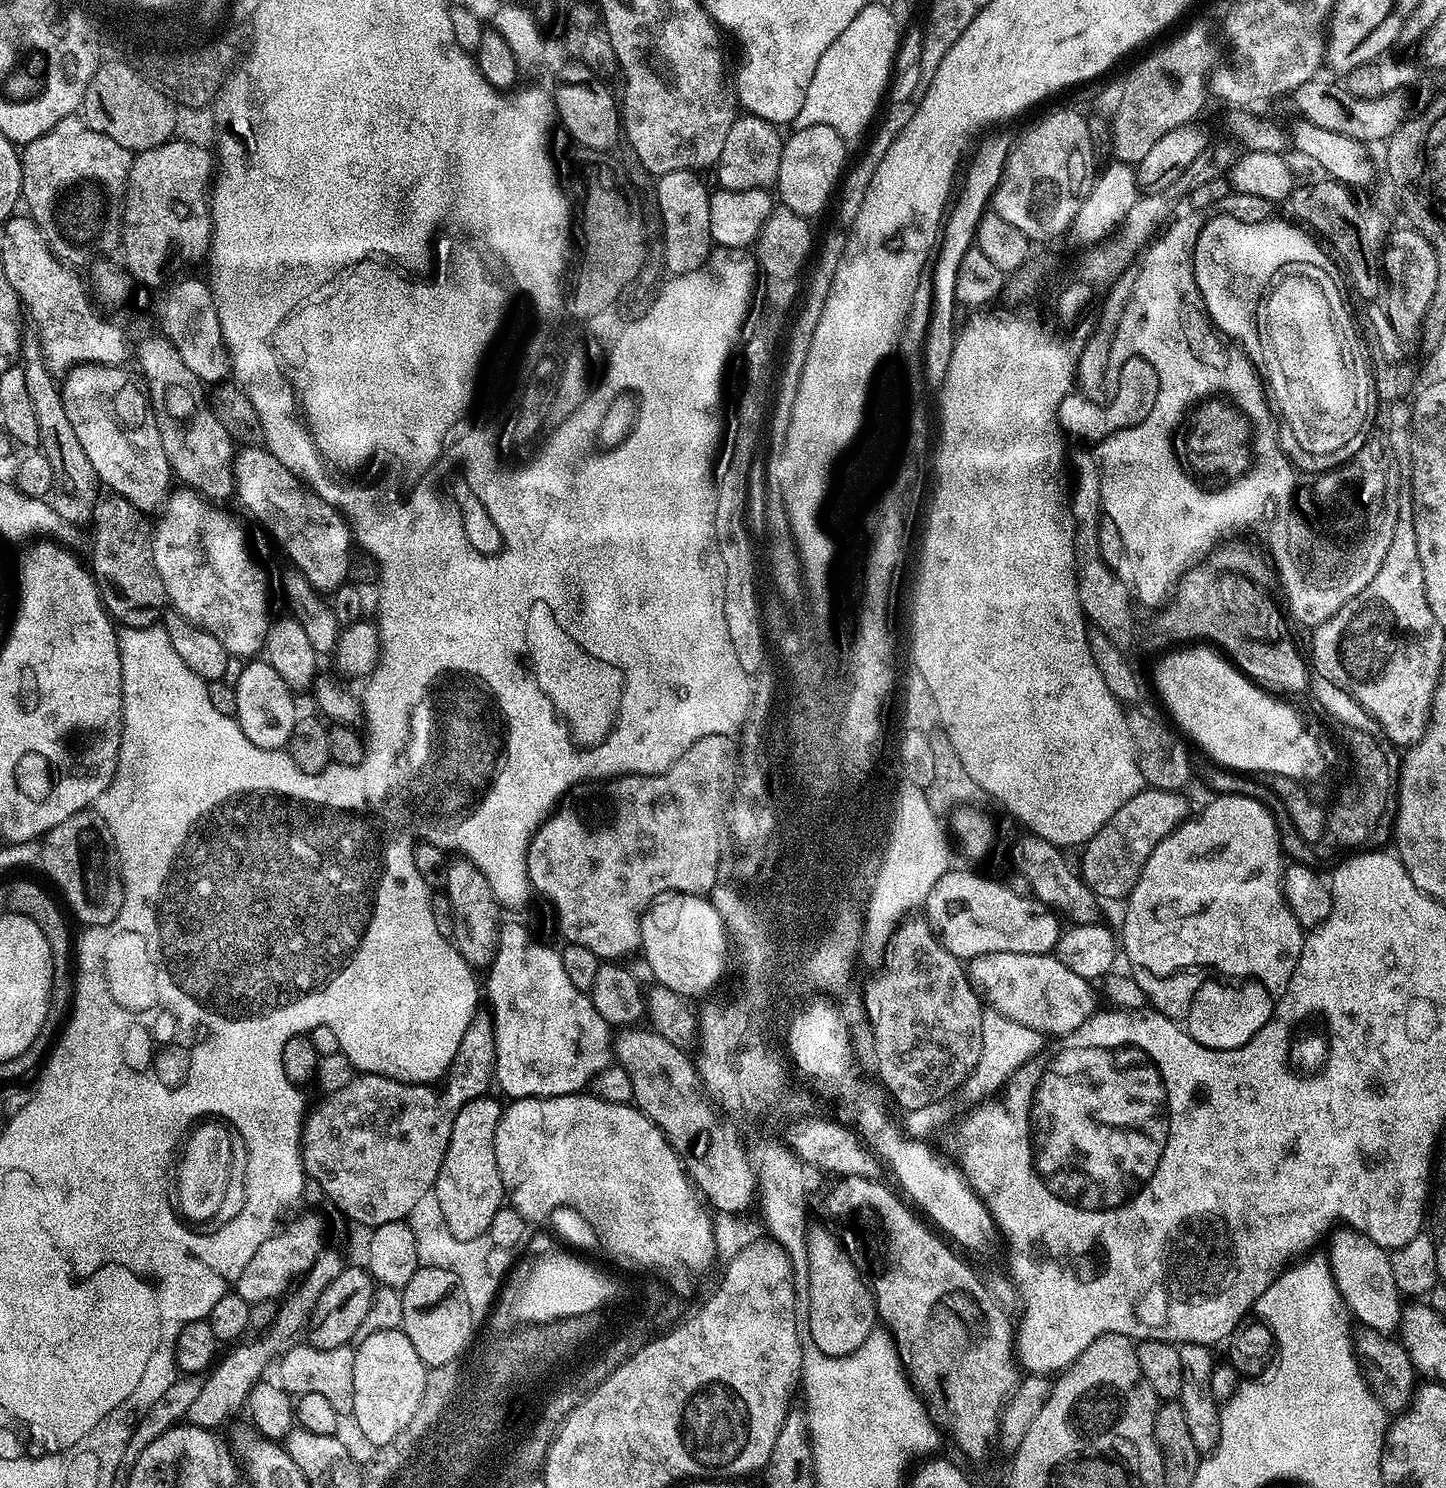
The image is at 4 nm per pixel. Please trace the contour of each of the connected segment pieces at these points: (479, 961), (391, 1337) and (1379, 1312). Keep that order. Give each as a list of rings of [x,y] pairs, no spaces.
[[[453,859],[448,865],[443,891],[450,898],[450,910],[454,918],[454,934],[450,940],[456,943],[457,954],[468,964],[480,970],[487,969],[498,950],[502,909],[496,903],[496,896],[479,863]]]
[[[400,1328],[378,1330],[366,1342],[355,1345],[355,1350],[354,1406],[350,1416],[356,1419],[357,1430],[369,1440],[369,1445],[386,1444],[403,1432],[418,1402],[422,1402],[429,1367],[418,1358],[418,1350],[414,1350],[410,1338]]]
[[[1343,1231],[1336,1233],[1331,1240],[1328,1257],[1332,1276],[1349,1313],[1371,1332],[1385,1336],[1397,1333],[1403,1317],[1404,1300],[1391,1273],[1389,1253],[1359,1233]]]

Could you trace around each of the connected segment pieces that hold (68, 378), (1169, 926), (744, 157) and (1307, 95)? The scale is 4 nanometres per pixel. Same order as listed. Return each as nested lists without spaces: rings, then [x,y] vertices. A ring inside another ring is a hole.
[[[111,364],[76,365],[62,380],[64,405],[66,415],[70,417],[70,426],[74,426],[74,434],[78,434],[82,450],[86,450],[90,466],[94,466],[97,481],[105,489],[112,488],[108,490],[115,495],[126,498],[138,511],[152,514],[155,508],[160,510],[165,507],[173,491],[174,477],[166,450],[162,450],[162,434],[158,430],[156,412],[152,408],[145,381],[139,375],[131,376],[126,369]]]
[[[1227,794],[1217,795],[1216,800],[1212,800],[1208,805],[1205,806],[1204,809],[1201,810],[1200,813],[1195,816],[1195,814],[1189,815],[1187,819],[1184,819],[1181,824],[1177,825],[1173,828],[1172,832],[1169,833],[1168,836],[1162,838],[1161,841],[1158,841],[1154,846],[1154,850],[1151,854],[1146,858],[1146,862],[1142,866],[1142,870],[1140,871],[1140,877],[1138,878],[1138,882],[1133,886],[1132,892],[1129,892],[1126,897],[1126,903],[1128,905],[1124,908],[1124,925],[1121,926],[1120,930],[1118,928],[1118,936],[1122,941],[1122,956],[1128,959],[1128,964],[1132,969],[1130,969],[1130,975],[1133,979],[1136,980],[1138,986],[1142,988],[1147,996],[1147,1003],[1151,1005],[1153,1009],[1157,1012],[1161,1012],[1163,1015],[1168,1015],[1171,1020],[1175,1020],[1177,1022],[1183,1021],[1185,1017],[1187,1017],[1188,1011],[1190,1010],[1190,1002],[1194,998],[1194,994],[1197,992],[1199,988],[1205,987],[1206,980],[1204,980],[1204,976],[1208,976],[1211,972],[1217,972],[1217,977],[1220,978],[1231,978],[1233,981],[1239,982],[1241,980],[1257,980],[1259,984],[1262,986],[1266,986],[1266,990],[1273,994],[1279,994],[1286,990],[1286,986],[1290,982],[1290,978],[1294,974],[1294,970],[1298,966],[1298,958],[1302,954],[1302,946],[1304,945],[1304,938],[1306,935],[1305,929],[1300,927],[1300,923],[1298,922],[1298,918],[1294,918],[1294,914],[1290,910],[1290,906],[1286,902],[1286,898],[1284,897],[1284,869],[1286,867],[1286,857],[1283,852],[1280,851],[1280,835],[1278,834],[1278,830],[1276,829],[1276,823],[1274,822],[1274,818],[1269,814],[1267,806],[1265,804],[1259,804],[1257,800],[1251,800],[1250,798],[1246,798],[1245,796],[1230,796]]]
[[[751,114],[737,115],[730,134],[726,134],[726,146],[714,165],[716,184],[726,190],[750,190],[751,188],[767,189],[775,185],[778,166],[782,162],[784,140],[777,125],[766,122]]]
[[[1321,78],[1304,82],[1289,94],[1284,103],[1300,114],[1299,117],[1305,122],[1320,126],[1324,130],[1346,134],[1347,137],[1367,144],[1387,141],[1396,132],[1398,125],[1403,123],[1406,111],[1404,112],[1404,102],[1400,95],[1389,94],[1376,100],[1358,99],[1350,95],[1343,85],[1336,84]]]

